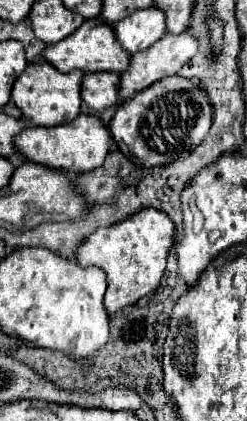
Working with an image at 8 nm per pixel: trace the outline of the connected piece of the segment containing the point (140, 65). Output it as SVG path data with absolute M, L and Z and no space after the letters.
M166 33L162 39L158 39L158 43L154 43L154 47L150 47L150 51L130 55L130 65L120 75L118 103L126 103L130 97L134 97L138 91L150 87L152 83L156 83L156 81L160 81L164 77L176 75L182 69L182 65L186 65L194 57L196 51L198 51L198 43L190 33L178 33L178 35Z

